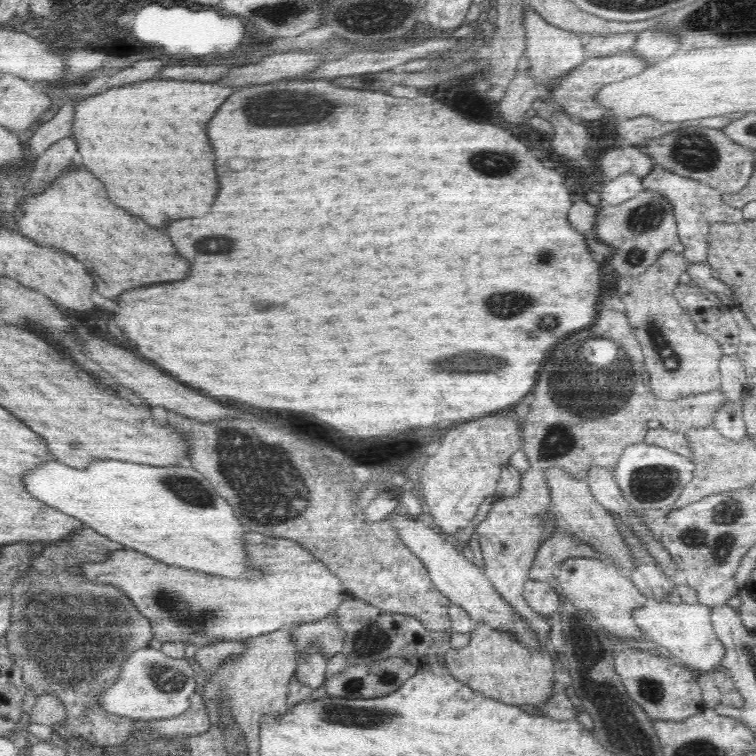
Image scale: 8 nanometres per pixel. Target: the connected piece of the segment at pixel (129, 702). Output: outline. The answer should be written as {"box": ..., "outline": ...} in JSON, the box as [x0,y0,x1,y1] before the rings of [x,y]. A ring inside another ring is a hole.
{"box":[98,647,209,720],"outline":[[[146,647],[135,650],[122,664],[121,671],[117,681],[106,690],[101,692],[98,707],[110,714],[118,716],[127,716],[135,720],[156,720],[175,717],[185,713],[190,708],[190,696],[196,692],[200,696],[204,691],[204,685],[207,683],[209,672],[203,669],[198,662],[189,659],[170,658],[160,649]]]}

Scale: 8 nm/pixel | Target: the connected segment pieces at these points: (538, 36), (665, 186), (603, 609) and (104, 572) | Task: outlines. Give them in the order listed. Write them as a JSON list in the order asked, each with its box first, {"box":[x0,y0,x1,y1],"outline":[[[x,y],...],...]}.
[{"box":[522,2,587,92],"outline":[[[527,2],[522,26],[525,30],[524,52],[528,58],[528,67],[524,71],[537,81],[541,89],[546,87],[552,92],[569,70],[575,69],[586,60],[587,55],[583,47],[585,40],[577,33],[547,23],[532,7],[528,6]]]},{"box":[641,163,743,263],"outline":[[[656,163],[653,170],[641,177],[641,186],[644,191],[649,190],[661,194],[673,205],[680,243],[684,245],[682,254],[691,263],[706,263],[710,226],[714,223],[733,223],[743,219],[741,209],[728,206],[723,201],[720,190],[700,181],[664,170]]]},{"box":[556,558,650,640],"outline":[[[567,558],[559,565],[557,569],[558,576],[556,582],[561,586],[563,595],[569,598],[569,600],[581,610],[588,610],[594,618],[598,621],[598,624],[608,631],[611,637],[622,640],[646,640],[646,632],[638,626],[632,620],[633,611],[642,608],[650,603],[649,599],[642,595],[636,588],[636,586],[629,580],[628,575],[625,574],[622,569],[612,565],[609,560],[594,559],[594,558]]]},{"box":[80,532,349,648],"outline":[[[246,532],[244,542],[250,566],[262,570],[264,574],[258,580],[230,580],[192,569],[169,566],[147,554],[128,548],[110,553],[110,558],[106,558],[106,562],[86,562],[80,566],[80,571],[86,581],[118,587],[134,603],[138,612],[150,621],[151,630],[154,630],[155,638],[159,641],[192,643],[199,648],[220,640],[243,643],[252,636],[260,637],[260,634],[274,633],[282,628],[292,630],[298,624],[308,624],[307,622],[320,620],[327,614],[336,612],[349,597],[342,580],[328,572],[328,568],[322,562],[297,542],[285,538],[266,538],[266,535],[260,536],[254,532]]]}]

